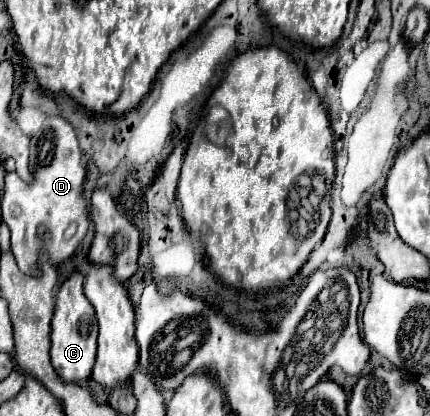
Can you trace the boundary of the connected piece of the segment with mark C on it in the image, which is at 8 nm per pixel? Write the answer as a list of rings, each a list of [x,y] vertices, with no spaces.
[[[74,272],[58,290],[56,294],[56,306],[54,306],[54,318],[52,318],[52,364],[58,376],[64,382],[82,382],[88,380],[96,362],[96,342],[98,342],[98,320],[94,314],[94,306],[84,296],[84,276],[80,272]]]

